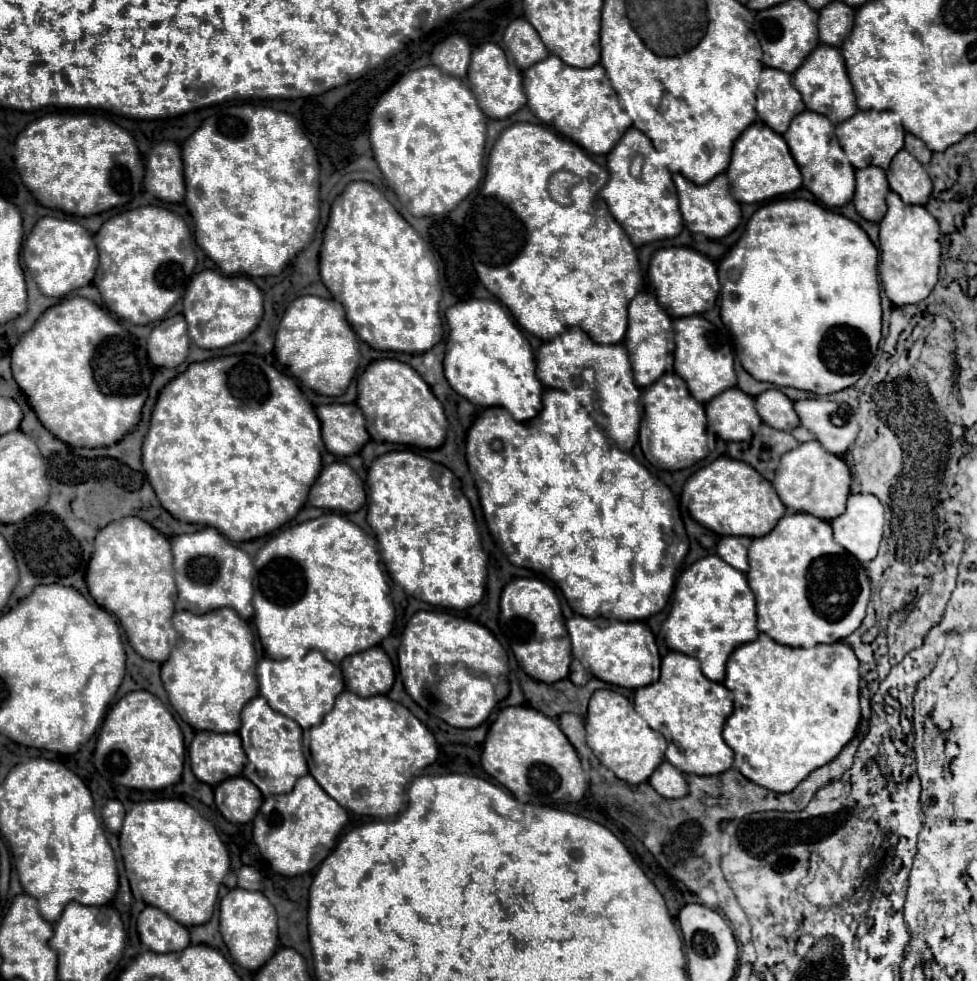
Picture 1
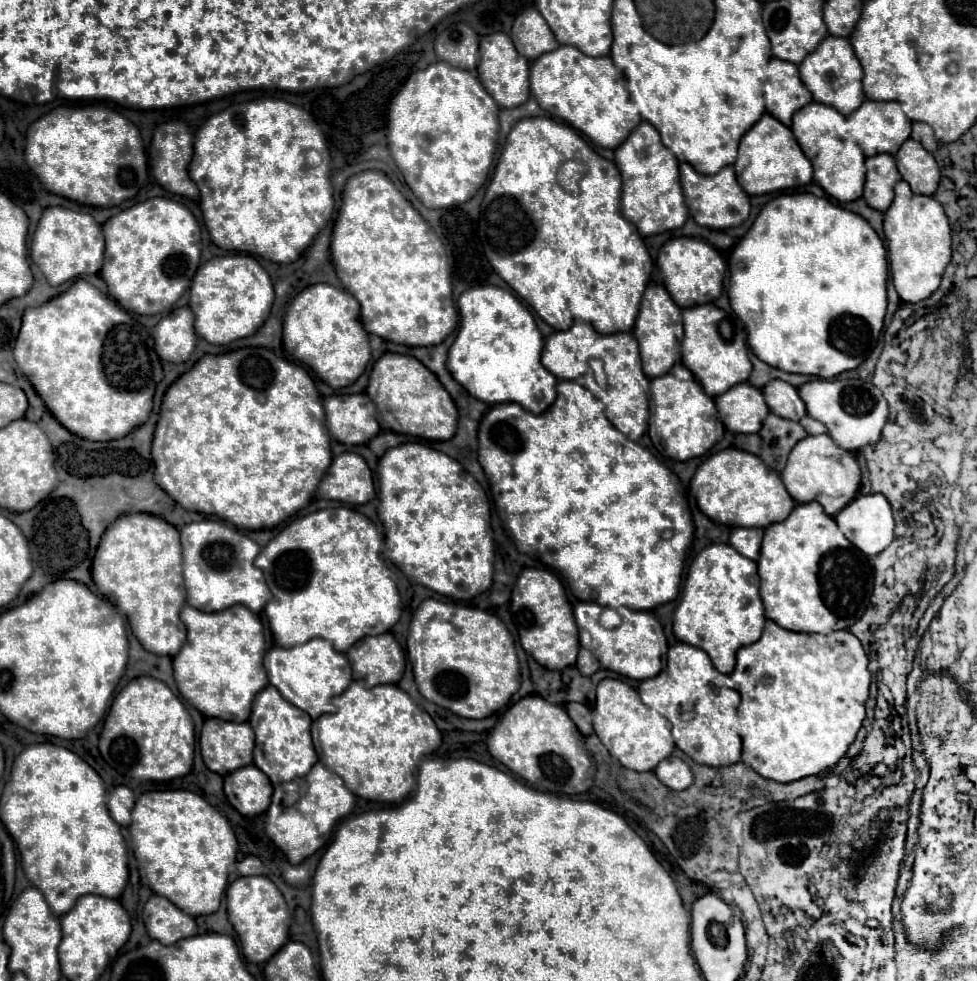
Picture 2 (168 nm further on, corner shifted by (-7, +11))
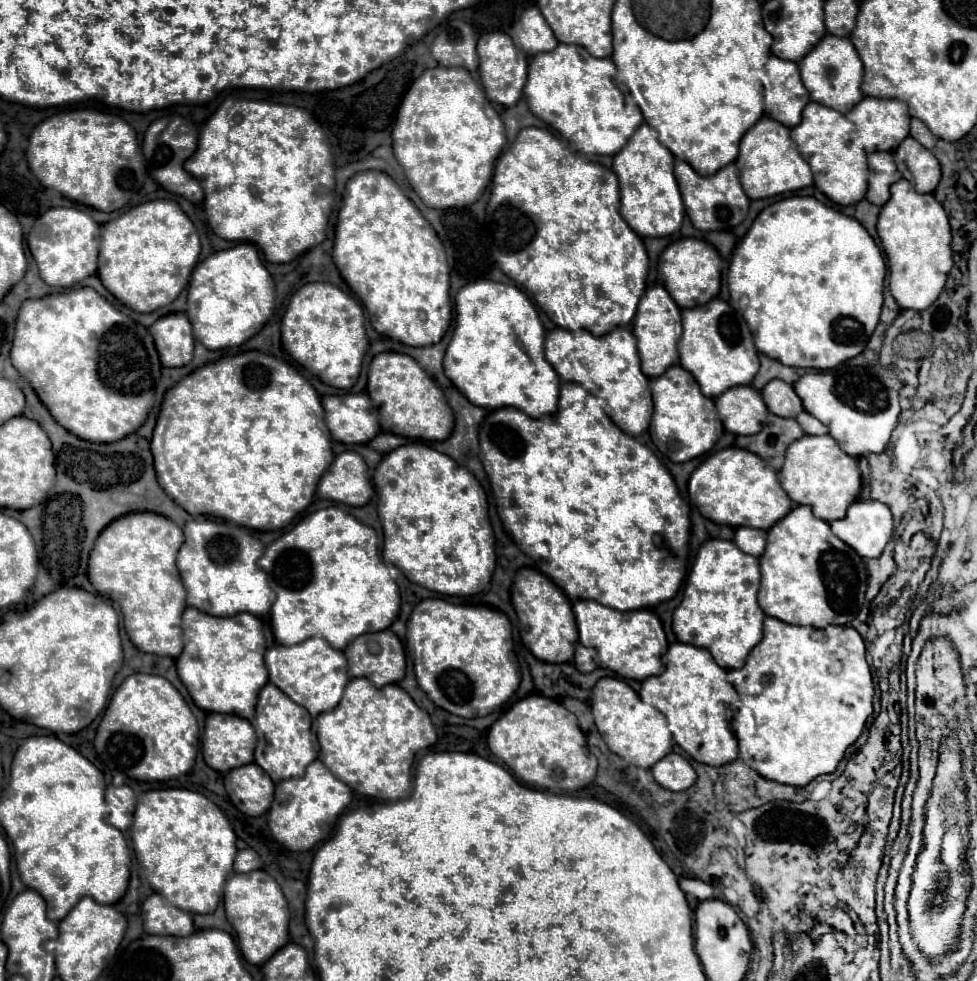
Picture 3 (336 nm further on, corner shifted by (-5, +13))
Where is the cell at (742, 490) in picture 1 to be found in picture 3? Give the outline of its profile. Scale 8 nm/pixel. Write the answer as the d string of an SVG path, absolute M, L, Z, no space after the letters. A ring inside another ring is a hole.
M737 446L723 448L711 454L689 478L689 498L697 504L699 512L727 526L749 526L769 530L779 518L791 510L791 500L779 484L777 472L769 468L757 454L739 450Z

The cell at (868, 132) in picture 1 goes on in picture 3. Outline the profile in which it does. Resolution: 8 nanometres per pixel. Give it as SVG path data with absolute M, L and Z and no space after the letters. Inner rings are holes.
M865 96L851 112L843 114L849 122L849 146L851 148L861 148L865 154L877 152L877 150L887 150L895 152L899 142L909 136L909 110L905 102L899 100L883 100L883 98L871 98Z

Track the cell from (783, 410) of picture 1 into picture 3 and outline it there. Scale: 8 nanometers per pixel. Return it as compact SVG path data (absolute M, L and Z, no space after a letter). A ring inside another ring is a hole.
M771 380L763 390L763 400L767 408L783 418L795 418L799 412L803 412L801 398L795 394L793 386L783 380Z

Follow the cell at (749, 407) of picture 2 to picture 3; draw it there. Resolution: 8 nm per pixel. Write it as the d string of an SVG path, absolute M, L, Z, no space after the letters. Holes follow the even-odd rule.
M735 386L715 398L717 414L731 434L757 434L769 414L761 392L753 386Z

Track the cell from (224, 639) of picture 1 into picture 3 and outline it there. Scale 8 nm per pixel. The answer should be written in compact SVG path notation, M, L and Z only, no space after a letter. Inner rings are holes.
M185 608L181 627L185 648L175 660L177 674L189 690L193 702L207 712L235 714L251 720L259 690L267 684L267 668L263 662L265 638L261 620L249 612L235 616L209 616L197 608Z

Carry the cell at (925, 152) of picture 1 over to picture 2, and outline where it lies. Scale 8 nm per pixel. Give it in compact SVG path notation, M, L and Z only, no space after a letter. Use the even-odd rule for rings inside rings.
M913 122L913 134L911 134L911 138L917 140L917 142L921 142L923 148L929 150L929 152L937 150L937 140L933 136L933 130L925 122Z

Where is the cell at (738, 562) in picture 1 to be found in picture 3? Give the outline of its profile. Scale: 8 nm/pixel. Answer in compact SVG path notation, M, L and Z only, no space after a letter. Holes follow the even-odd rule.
M737 528L733 542L745 552L755 558L759 558L765 550L765 540L767 532L765 530L755 530L755 528Z

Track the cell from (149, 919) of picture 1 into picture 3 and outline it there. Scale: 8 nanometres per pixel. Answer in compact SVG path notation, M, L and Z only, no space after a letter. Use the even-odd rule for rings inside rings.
M151 894L141 906L141 914L147 934L187 936L195 932L193 916L171 906L161 894Z

